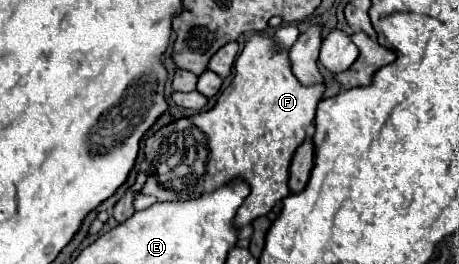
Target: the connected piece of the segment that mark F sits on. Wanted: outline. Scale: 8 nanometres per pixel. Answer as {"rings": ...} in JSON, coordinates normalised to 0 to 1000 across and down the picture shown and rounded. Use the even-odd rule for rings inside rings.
{"rings":[[[680,91],[667,121],[658,121],[649,136],[645,167],[632,182],[632,220],[627,220],[627,189],[601,189],[601,144],[597,136],[553,129],[536,159],[527,205],[514,220],[510,295],[505,295],[501,326],[475,371],[471,402],[453,424],[436,424],[427,439],[394,447],[370,466],[322,519],[316,534],[316,598],[325,614],[340,606],[346,561],[375,500],[397,500],[418,477],[444,485],[453,557],[453,610],[444,682],[436,682],[431,720],[436,727],[462,727],[462,720],[479,712],[488,689],[501,689],[505,674],[532,674],[545,697],[545,742],[519,788],[514,856],[527,864],[527,856],[545,848],[549,833],[558,833],[562,818],[580,818],[606,758],[614,758],[632,735],[632,720],[627,720],[632,606],[641,591],[641,568],[662,538],[667,477],[675,477],[684,462],[688,402],[702,379],[702,356],[710,341],[706,318],[688,318],[688,311],[702,311],[702,288],[697,288],[693,250],[688,250],[697,167],[702,167],[702,91]]]}

